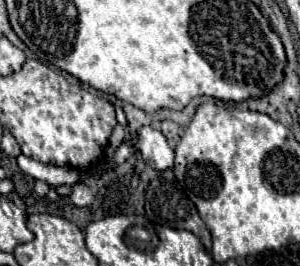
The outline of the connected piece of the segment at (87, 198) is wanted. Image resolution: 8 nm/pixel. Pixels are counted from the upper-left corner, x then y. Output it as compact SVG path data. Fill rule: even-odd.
M73 184L73 192L71 192L71 202L77 206L77 208L85 208L93 202L93 194L89 190L89 186L85 184Z

